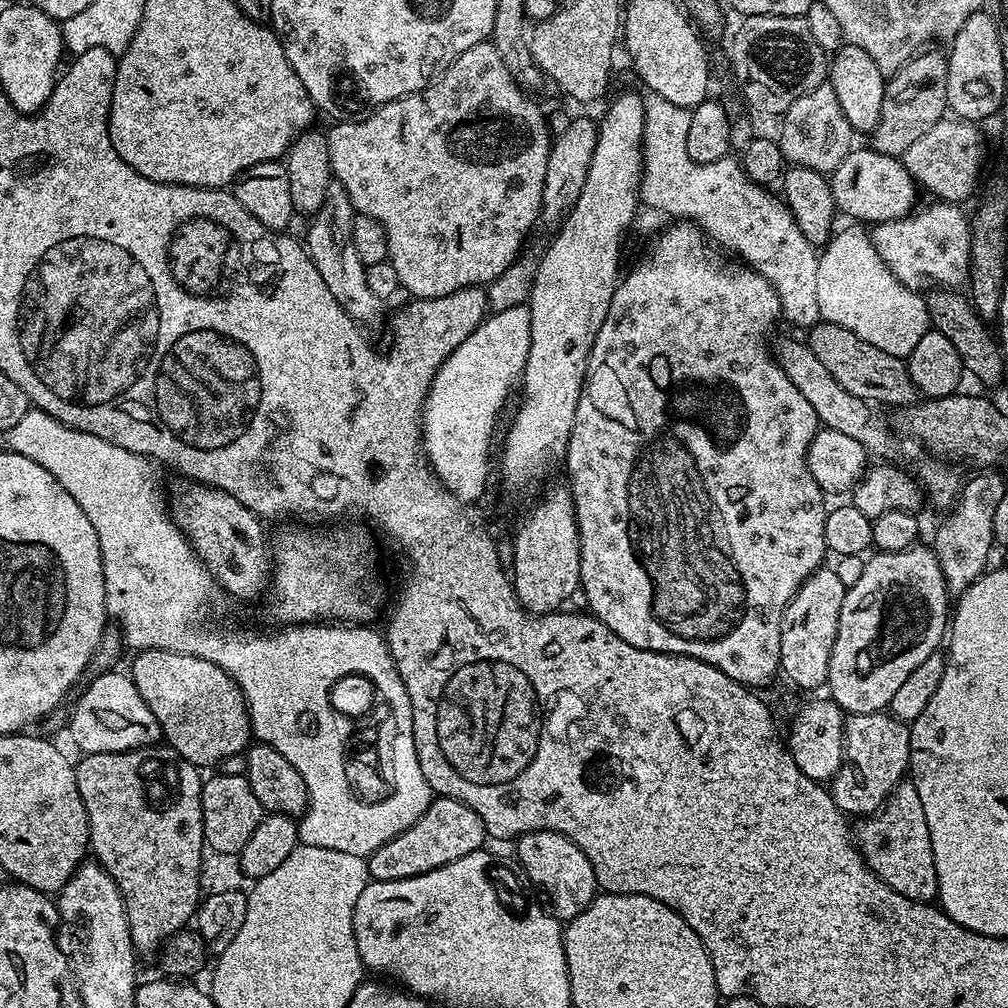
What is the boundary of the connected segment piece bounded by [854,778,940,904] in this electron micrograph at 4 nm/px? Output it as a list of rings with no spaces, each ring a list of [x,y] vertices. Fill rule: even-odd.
[[[911,779],[901,780],[883,808],[863,817],[859,824],[860,829],[854,832],[855,843],[864,855],[864,861],[878,878],[882,878],[882,882],[889,884],[898,894],[923,904],[937,899],[940,887],[930,830],[926,826],[926,810],[922,810],[922,798],[918,798],[918,790]]]

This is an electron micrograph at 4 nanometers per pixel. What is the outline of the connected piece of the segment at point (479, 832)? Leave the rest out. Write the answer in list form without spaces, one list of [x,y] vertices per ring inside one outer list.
[[[449,796],[433,799],[418,822],[410,826],[398,838],[386,842],[386,846],[378,846],[366,857],[368,862],[368,875],[372,880],[394,882],[402,878],[414,878],[426,874],[435,868],[446,866],[450,862],[458,862],[458,858],[466,858],[466,854],[481,851],[485,847],[486,833],[482,818],[457,800]]]

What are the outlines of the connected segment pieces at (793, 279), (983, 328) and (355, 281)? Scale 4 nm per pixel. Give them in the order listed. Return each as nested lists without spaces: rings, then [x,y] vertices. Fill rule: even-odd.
[[[651,94],[645,95],[643,101],[641,201],[656,212],[672,216],[668,218],[692,221],[703,228],[721,249],[737,252],[732,254],[770,282],[778,294],[784,322],[804,330],[818,324],[821,321],[818,310],[818,252],[806,242],[806,238],[802,238],[802,230],[798,230],[788,205],[779,195],[771,196],[768,193],[771,191],[749,180],[735,155],[718,158],[718,162],[694,162],[686,150],[686,134],[690,134],[692,117],[689,109],[674,106],[674,102],[666,102],[666,98]]]
[[[932,290],[927,293],[926,303],[931,327],[950,338],[969,377],[973,376],[978,383],[985,384],[988,388],[996,388],[1004,380],[1005,353],[1000,351],[993,333],[992,336],[988,333],[989,325],[977,314],[971,299],[967,295],[959,296],[960,294],[956,290]]]
[[[332,183],[328,188],[328,197],[322,207],[307,221],[308,233],[306,247],[308,257],[314,262],[318,274],[322,274],[322,282],[326,282],[330,294],[342,306],[350,318],[367,326],[376,320],[382,308],[382,301],[366,286],[366,265],[358,258],[358,250],[354,250],[352,241],[352,217],[354,209],[350,198],[344,193],[341,184]]]

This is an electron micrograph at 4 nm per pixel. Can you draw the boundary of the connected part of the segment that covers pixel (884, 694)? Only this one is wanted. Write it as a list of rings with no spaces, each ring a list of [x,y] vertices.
[[[920,547],[869,555],[858,582],[844,593],[842,614],[838,614],[838,634],[834,638],[834,650],[830,650],[826,692],[846,714],[857,716],[885,711],[902,682],[945,643],[950,628],[950,593],[936,553],[931,547]]]

